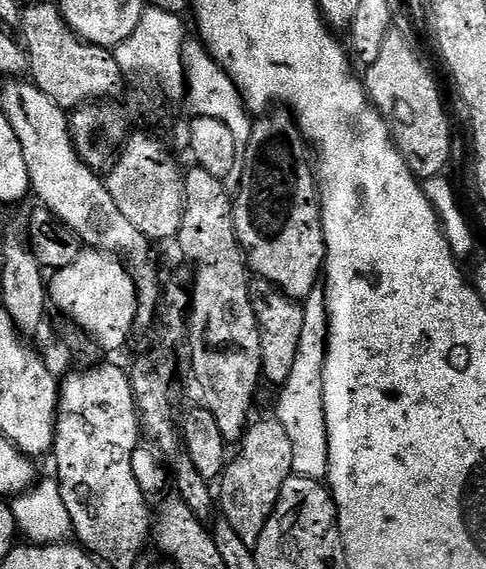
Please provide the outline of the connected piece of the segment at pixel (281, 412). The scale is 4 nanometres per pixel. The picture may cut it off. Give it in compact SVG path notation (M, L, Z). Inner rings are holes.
M316 289L303 303L305 322L301 328L301 342L289 381L278 388L274 418L285 425L285 433L293 444L293 472L301 477L326 480L329 469L329 437L325 421L325 393L323 374L327 356L327 292Z

